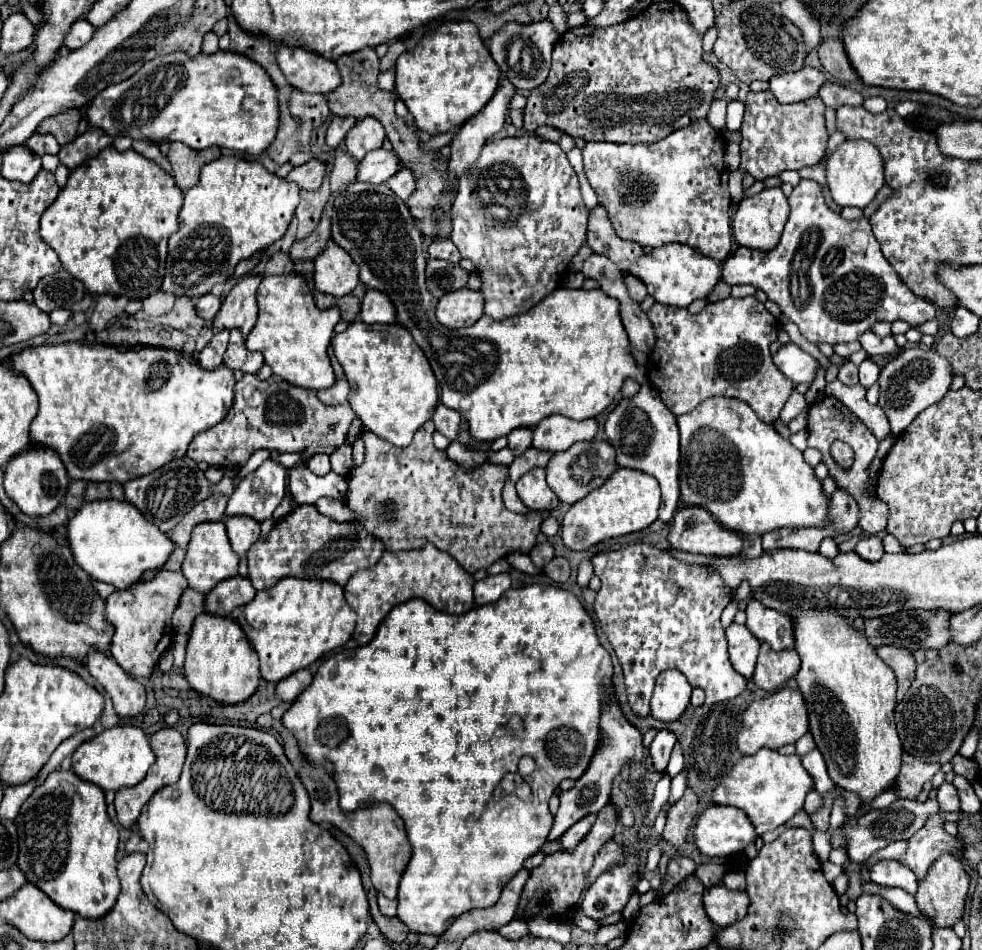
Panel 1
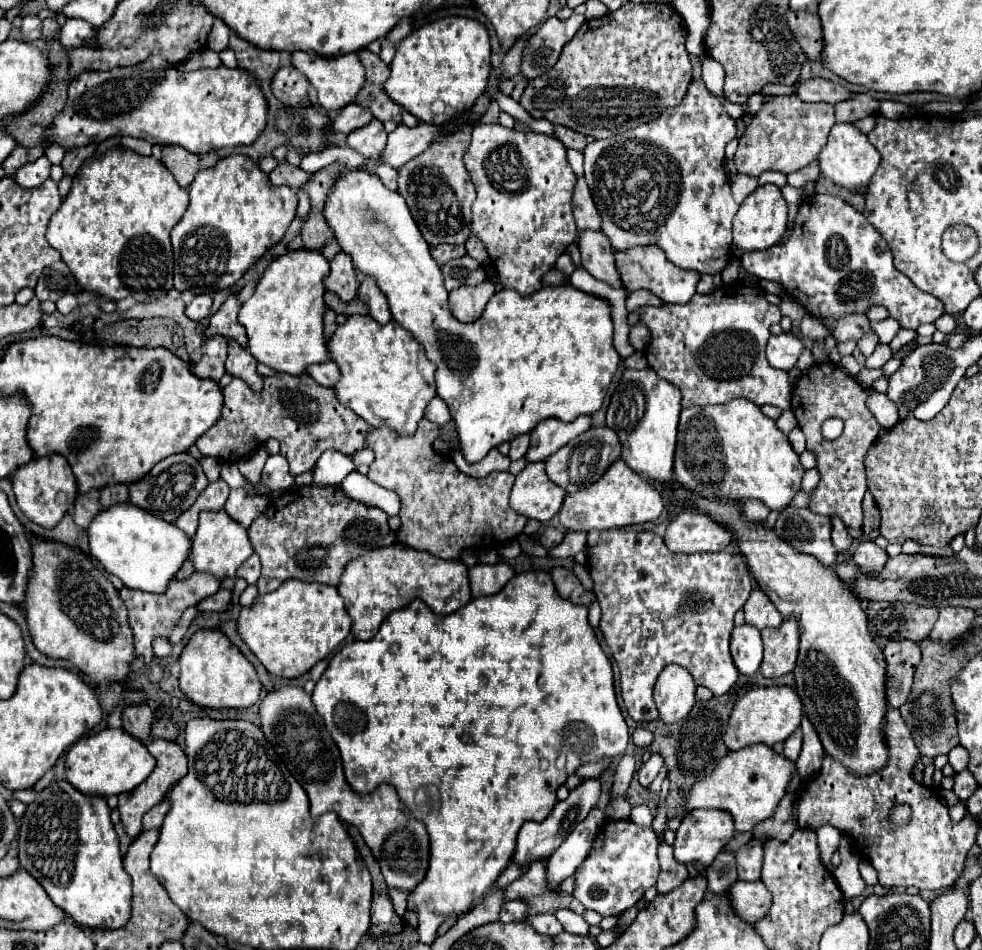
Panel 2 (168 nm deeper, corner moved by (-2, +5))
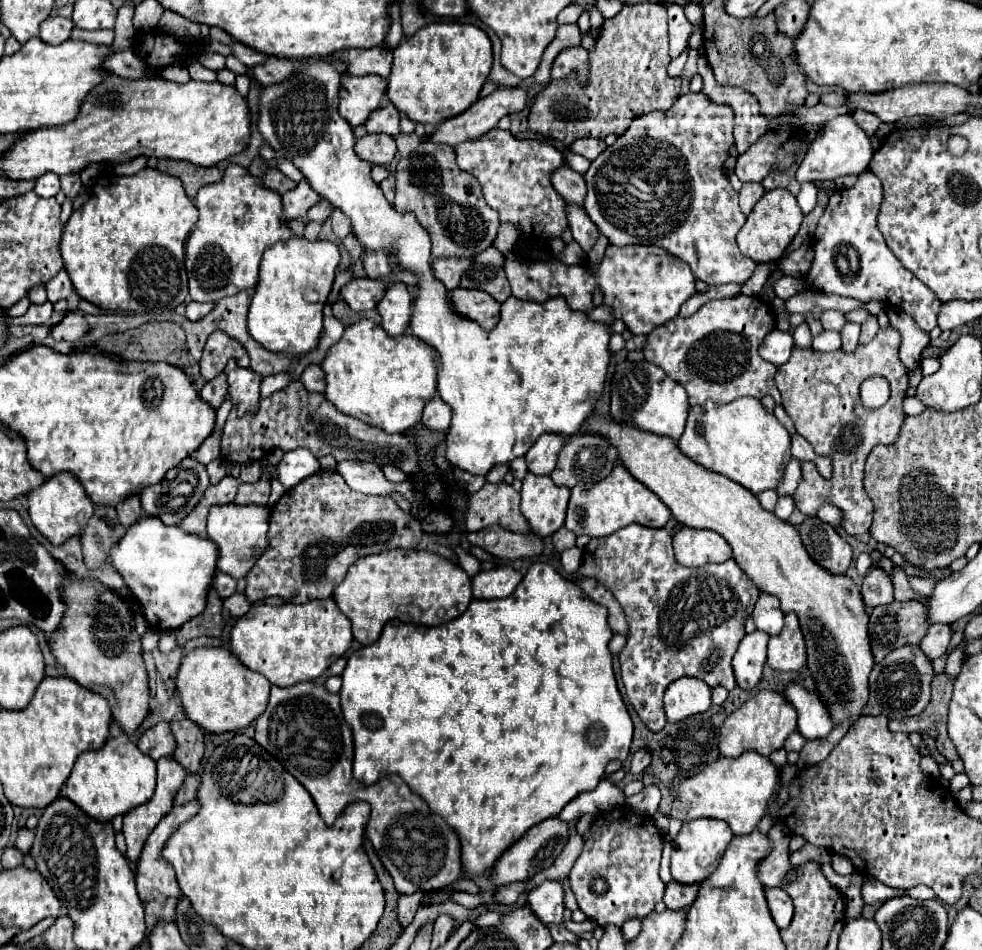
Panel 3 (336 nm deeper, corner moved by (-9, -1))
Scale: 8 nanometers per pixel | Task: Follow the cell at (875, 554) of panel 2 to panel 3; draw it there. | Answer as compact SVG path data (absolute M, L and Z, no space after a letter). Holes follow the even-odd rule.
M876 567L868 573L868 577L864 577L862 583L862 599L866 605L888 605L894 601L894 593L892 593L892 583L886 577L886 573Z

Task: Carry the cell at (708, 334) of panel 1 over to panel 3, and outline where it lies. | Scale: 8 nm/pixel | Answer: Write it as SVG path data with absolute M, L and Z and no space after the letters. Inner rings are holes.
M736 295L730 299L714 299L694 315L674 317L654 329L642 353L646 361L662 367L686 389L690 405L700 405L706 399L728 403L738 397L762 399L764 395L780 403L780 391L774 383L776 367L758 355L760 341L774 329L774 321L770 307L760 297Z

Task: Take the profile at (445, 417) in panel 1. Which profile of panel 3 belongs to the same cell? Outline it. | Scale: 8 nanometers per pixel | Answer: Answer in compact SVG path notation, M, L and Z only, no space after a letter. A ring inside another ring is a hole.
M434 395L424 405L422 423L432 431L446 431L450 425L450 407L438 395Z

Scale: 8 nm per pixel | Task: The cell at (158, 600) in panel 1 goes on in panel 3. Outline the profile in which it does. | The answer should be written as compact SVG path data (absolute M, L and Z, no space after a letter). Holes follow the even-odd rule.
M216 573L216 577L214 577L214 589L218 591L218 595L222 599L228 599L230 595L236 593L236 579L232 579L232 577L224 575L224 573Z

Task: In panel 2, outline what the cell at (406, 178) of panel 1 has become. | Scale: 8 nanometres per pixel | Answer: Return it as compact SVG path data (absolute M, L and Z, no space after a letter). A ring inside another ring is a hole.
M379 165L377 167L377 175L381 177L381 181L385 183L385 187L387 189L391 189L391 191L397 191L397 177L399 177L399 173L397 173L397 169L393 169L393 167L389 167L389 165Z

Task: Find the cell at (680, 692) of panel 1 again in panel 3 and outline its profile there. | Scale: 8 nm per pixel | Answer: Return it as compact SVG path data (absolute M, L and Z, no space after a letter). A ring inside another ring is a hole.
M682 677L674 681L664 693L666 717L672 723L696 713L704 713L710 705L710 687L696 677Z

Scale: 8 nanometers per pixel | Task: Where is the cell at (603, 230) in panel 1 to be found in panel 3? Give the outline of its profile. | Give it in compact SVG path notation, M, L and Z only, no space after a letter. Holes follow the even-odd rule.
M566 163L560 165L560 169L552 171L552 187L556 187L556 191L570 203L584 205L584 195L586 195L584 177L572 171Z

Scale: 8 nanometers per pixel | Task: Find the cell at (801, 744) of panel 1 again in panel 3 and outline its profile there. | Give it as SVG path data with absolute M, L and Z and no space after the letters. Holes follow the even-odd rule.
M794 731L794 733L788 735L788 739L784 741L784 749L786 749L786 751L800 751L800 749L804 747L804 743L806 743L806 739L804 739L798 731Z

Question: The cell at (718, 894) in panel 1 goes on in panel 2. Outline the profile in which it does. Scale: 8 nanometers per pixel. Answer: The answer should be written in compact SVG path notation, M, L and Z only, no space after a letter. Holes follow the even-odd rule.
M737 881L727 889L731 909L747 923L759 921L771 907L771 893L761 881Z

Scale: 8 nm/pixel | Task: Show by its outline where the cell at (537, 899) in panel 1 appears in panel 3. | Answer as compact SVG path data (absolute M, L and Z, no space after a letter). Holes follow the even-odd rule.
M640 749L632 755L630 761L630 773L644 773L644 769L650 765L650 751L648 749Z

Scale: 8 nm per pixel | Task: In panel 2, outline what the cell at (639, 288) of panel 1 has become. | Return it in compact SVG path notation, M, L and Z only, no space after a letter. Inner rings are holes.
M637 289L637 293L627 297L627 311L631 313L637 307L643 307L643 305L661 305L661 303L663 301L659 297L653 297L653 293L649 293L645 289Z

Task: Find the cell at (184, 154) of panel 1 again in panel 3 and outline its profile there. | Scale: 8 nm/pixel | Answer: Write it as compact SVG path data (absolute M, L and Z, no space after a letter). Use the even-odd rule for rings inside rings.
M160 159L158 161L158 171L162 173L168 173L168 175L174 175L178 177L182 183L184 183L184 189L186 189L186 195L190 199L196 197L198 189L208 185L208 183L216 183L222 179L222 171L218 167L210 167L210 169L202 169L202 167L196 167L194 163L188 163L188 161L172 161L172 159Z

